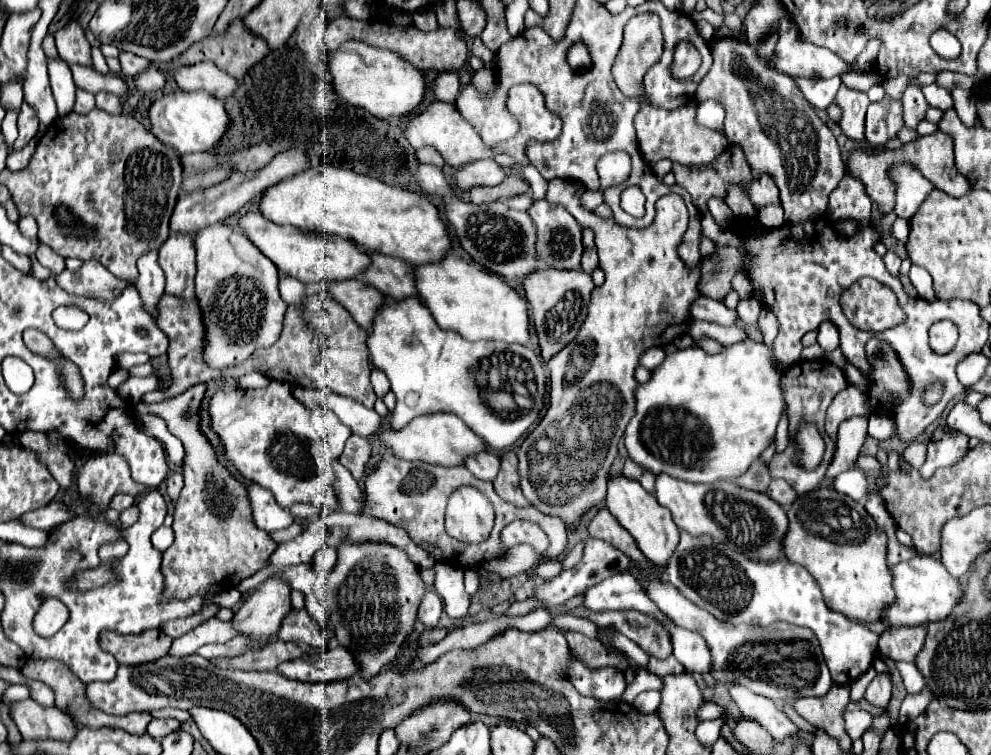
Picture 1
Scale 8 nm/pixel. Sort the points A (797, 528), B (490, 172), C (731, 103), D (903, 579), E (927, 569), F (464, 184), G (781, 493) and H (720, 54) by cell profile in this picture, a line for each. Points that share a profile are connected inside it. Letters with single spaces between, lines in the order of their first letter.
A
B F
C H
D E
G

